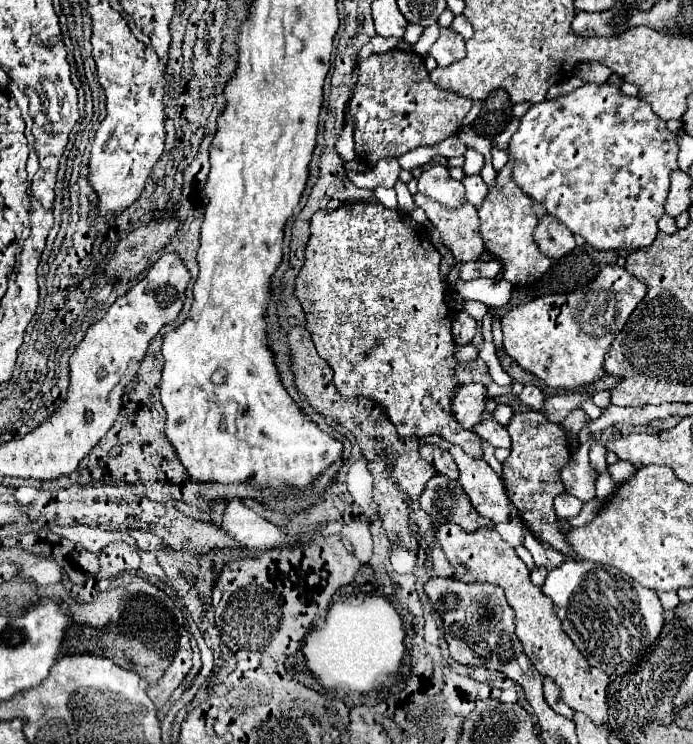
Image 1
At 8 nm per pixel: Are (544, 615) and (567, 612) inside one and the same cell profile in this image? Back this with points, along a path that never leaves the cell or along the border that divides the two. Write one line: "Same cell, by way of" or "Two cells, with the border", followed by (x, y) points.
Two cells, with the border (541, 587), (542, 592), (552, 599), (554, 612), (561, 620), (564, 632), (566, 632), (579, 650)

